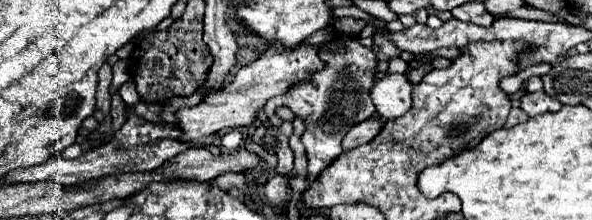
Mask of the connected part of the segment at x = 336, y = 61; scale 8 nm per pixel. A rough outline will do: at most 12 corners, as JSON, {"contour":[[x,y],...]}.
{"contour":[[345,39],[329,67],[283,105],[305,121],[307,183],[343,153],[343,135],[369,119],[373,49]]}

